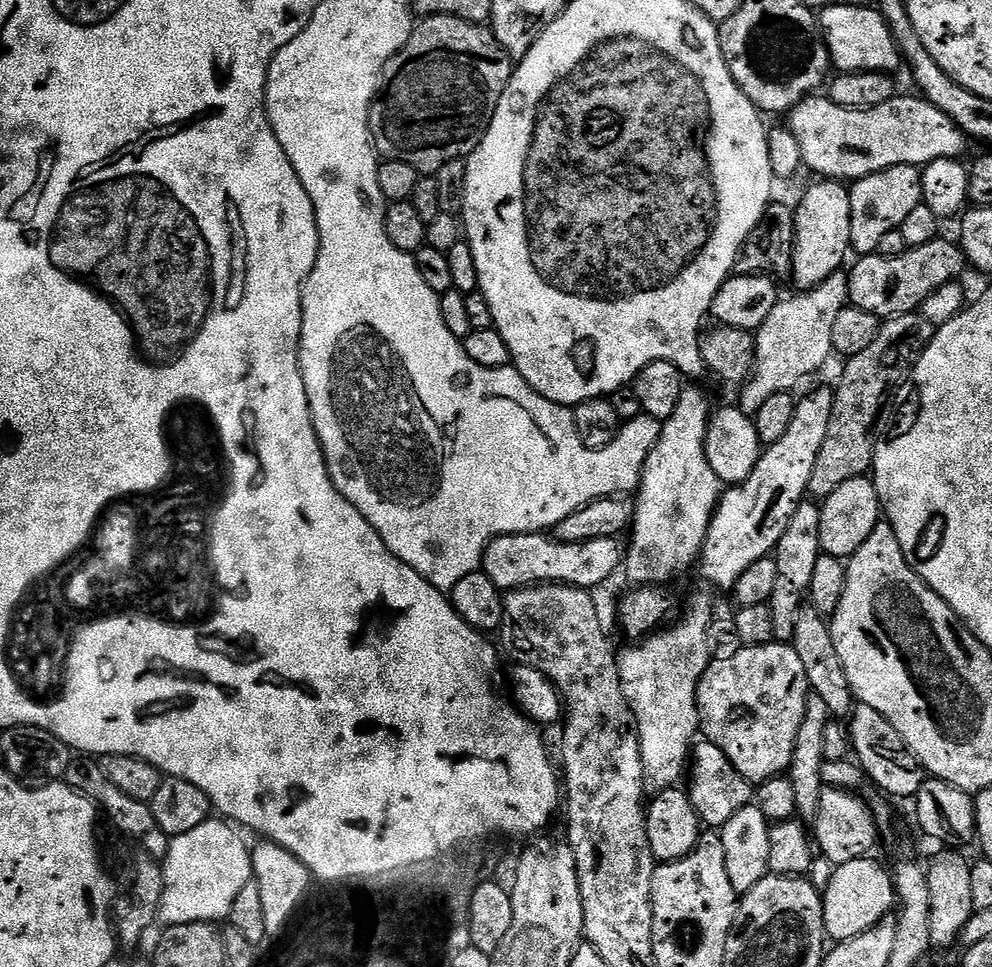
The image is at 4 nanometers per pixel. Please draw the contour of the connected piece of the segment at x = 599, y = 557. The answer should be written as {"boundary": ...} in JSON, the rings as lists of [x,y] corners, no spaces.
{"boundary":[[[539,532],[496,536],[486,546],[482,570],[501,590],[534,588],[542,584],[567,584],[570,588],[596,590],[599,584],[606,583],[615,572],[621,571],[626,548],[620,542],[611,536],[581,544],[563,544],[561,540]]]}

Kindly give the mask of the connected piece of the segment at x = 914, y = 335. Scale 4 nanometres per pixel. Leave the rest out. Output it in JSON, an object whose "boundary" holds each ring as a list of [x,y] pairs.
{"boundary":[[[921,314],[894,316],[881,323],[878,338],[870,342],[867,350],[862,350],[862,354],[847,357],[845,364],[848,365],[845,366],[840,381],[834,384],[830,427],[826,430],[826,442],[822,442],[822,450],[818,450],[818,462],[814,462],[814,474],[810,474],[809,497],[817,496],[817,501],[823,502],[830,494],[834,494],[834,490],[838,490],[838,486],[842,486],[842,482],[850,482],[850,478],[868,476],[872,472],[874,433],[877,431],[876,419],[880,416],[880,407],[883,406],[884,399],[886,404],[893,390],[909,379],[913,366],[931,342],[933,331],[931,322]]]}

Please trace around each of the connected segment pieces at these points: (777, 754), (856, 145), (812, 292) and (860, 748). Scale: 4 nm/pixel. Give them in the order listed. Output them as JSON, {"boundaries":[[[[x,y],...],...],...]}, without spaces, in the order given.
{"boundaries":[[[[791,643],[737,649],[733,656],[709,663],[696,691],[696,704],[701,710],[712,708],[713,712],[713,716],[703,717],[703,735],[721,748],[742,778],[759,786],[791,768],[810,689],[806,666],[802,666],[802,658],[798,658]]],[[[813,94],[798,106],[794,106],[786,116],[786,127],[798,140],[798,150],[802,150],[803,167],[817,172],[817,177],[837,182],[855,182],[870,174],[878,174],[894,166],[923,166],[935,160],[954,160],[963,157],[966,137],[964,131],[940,110],[919,95],[898,94],[890,102],[873,108],[843,108],[827,95]]],[[[841,270],[830,274],[826,282],[807,290],[800,290],[789,300],[781,299],[770,310],[766,322],[756,329],[754,339],[756,341],[756,360],[752,364],[752,375],[748,377],[746,383],[739,389],[740,401],[738,407],[748,417],[755,417],[758,410],[762,410],[762,405],[766,403],[766,398],[774,398],[774,394],[792,392],[807,378],[811,372],[816,372],[824,363],[828,356],[833,355],[832,339],[830,334],[834,331],[834,322],[838,319],[838,314],[842,314],[844,308],[849,307],[848,302],[848,272]]],[[[857,703],[850,713],[852,721],[848,724],[848,736],[852,739],[852,748],[856,751],[855,759],[869,781],[873,780],[881,788],[883,795],[888,798],[892,796],[915,797],[917,790],[924,785],[926,773],[919,760],[912,755],[912,751],[906,746],[906,742],[890,726],[874,706],[866,706]]]]}

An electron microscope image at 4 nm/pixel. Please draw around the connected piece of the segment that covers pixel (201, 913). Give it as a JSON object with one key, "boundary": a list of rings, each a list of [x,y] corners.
{"boundary":[[[210,818],[202,826],[190,830],[190,834],[171,837],[168,854],[162,860],[164,893],[159,919],[165,925],[221,922],[231,917],[242,886],[253,879],[252,854],[239,834],[231,823]]]}

